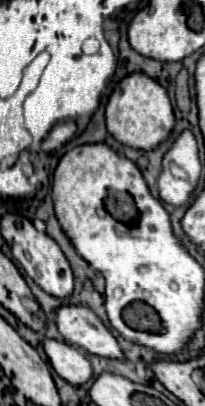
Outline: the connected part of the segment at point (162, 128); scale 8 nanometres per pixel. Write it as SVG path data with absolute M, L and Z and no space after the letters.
M134 72L120 80L120 84L114 88L114 92L108 98L106 104L106 126L108 132L124 146L136 148L136 150L154 150L160 142L164 142L170 132L174 130L174 112L170 98L166 90L154 82L150 76L142 72Z

